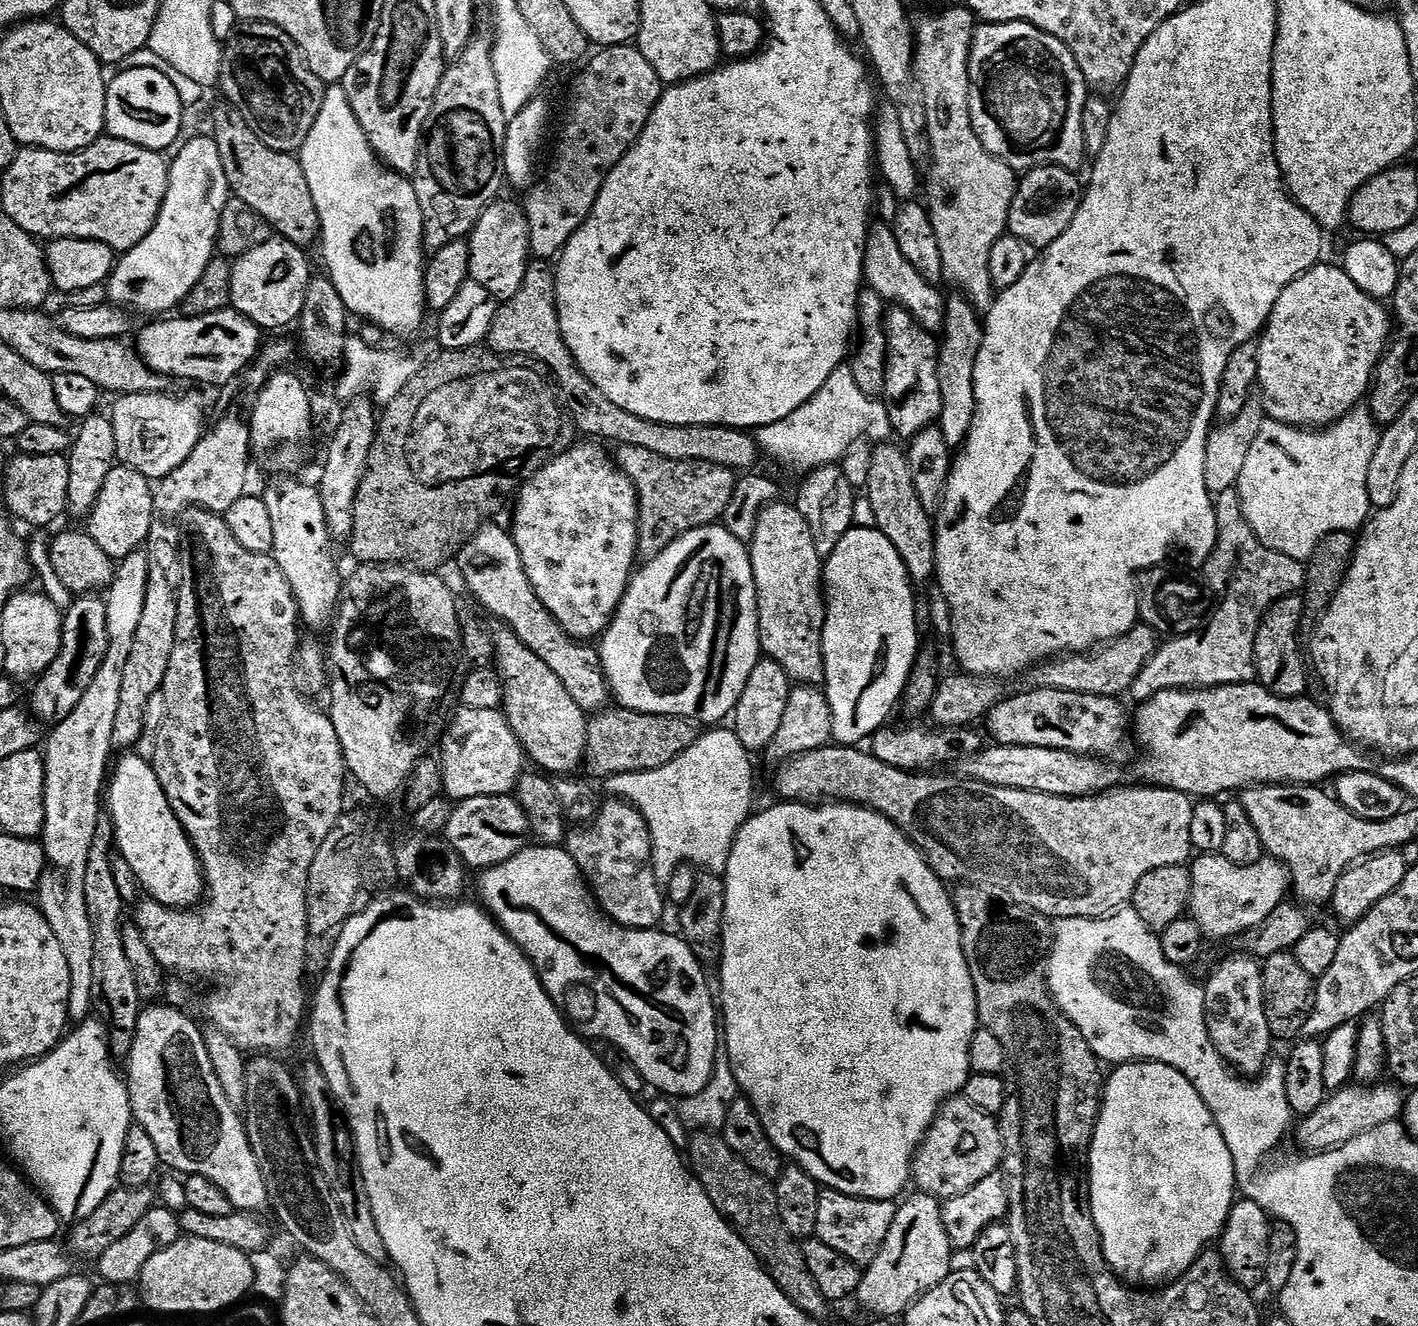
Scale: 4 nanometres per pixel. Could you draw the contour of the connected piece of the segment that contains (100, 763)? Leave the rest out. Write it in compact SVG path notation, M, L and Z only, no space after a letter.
M147 551L131 552L129 556L119 561L116 574L106 589L106 634L110 634L110 642L106 646L106 658L102 666L98 666L98 674L94 674L94 682L90 682L90 690L86 690L86 694L82 694L82 702L74 706L74 714L70 714L61 724L55 725L47 733L48 749L43 749L42 752L46 770L46 794L44 795L46 818L42 833L46 863L44 876L40 879L38 889L38 897L40 896L38 907L43 912L46 922L50 922L50 930L54 930L58 942L62 942L66 962L70 965L68 1019L72 1022L89 1019L94 1012L92 994L94 990L94 926L90 926L90 913L86 910L86 858L90 858L94 830L102 814L102 797L106 792L106 777L110 772L108 755L113 755L114 752L112 747L114 718L118 715L118 702L122 698L122 670L126 670L126 662L134 646L134 634L138 631L138 621L142 619L142 606L146 606L147 582Z

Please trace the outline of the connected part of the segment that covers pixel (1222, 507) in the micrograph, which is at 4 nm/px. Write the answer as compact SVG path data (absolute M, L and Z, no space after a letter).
M1235 488L1222 490L1215 497L1216 505L1216 545L1206 558L1208 564L1204 572L1208 575L1207 587L1212 587L1211 595L1220 599L1220 605L1211 609L1210 615L1199 632L1191 632L1185 636L1172 636L1157 647L1156 652L1146 662L1142 674L1134 678L1130 696L1136 702L1154 698L1162 690L1175 688L1217 688L1227 684L1246 684L1257 679L1256 659L1254 658L1254 642L1258 634L1258 626L1264 615L1274 602L1287 596L1297 595L1304 587L1305 565L1294 558L1286 558L1286 554L1278 554L1278 550L1270 550L1258 542L1258 534L1250 530L1250 522L1242 514L1242 502Z

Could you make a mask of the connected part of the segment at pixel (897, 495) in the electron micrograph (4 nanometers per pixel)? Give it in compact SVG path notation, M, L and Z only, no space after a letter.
M880 442L872 449L870 478L866 495L872 507L875 527L880 529L886 538L898 550L898 556L908 571L913 585L927 585L936 574L936 530L933 517L922 506L918 499L918 490L914 490L914 474L910 474L908 458L903 447L893 442Z

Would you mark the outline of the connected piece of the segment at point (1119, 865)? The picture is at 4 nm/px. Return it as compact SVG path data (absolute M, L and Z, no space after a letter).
M829 746L804 752L800 756L794 756L791 760L785 760L779 765L776 772L776 792L784 802L847 802L859 804L861 808L872 808L875 812L881 812L886 819L894 822L908 835L914 847L920 849L928 865L936 871L936 875L945 882L956 880L960 884L983 886L985 889L997 888L1005 892L1007 898L1013 904L1021 904L1038 914L1059 922L1066 918L1090 918L1091 916L1107 916L1127 905L1134 894L1134 886L1142 882L1142 877L1150 874L1150 870L1158 870L1158 866L1187 865L1193 859L1194 849L1190 836L1191 814L1194 805L1193 797L1187 796L1173 788L1157 788L1155 786L1121 786L1119 788L1107 788L1105 792L1098 792L1091 796L1051 796L1050 794L1038 794L1030 790L1010 790L1006 786L992 786L986 782L969 780L959 774L953 776L940 776L944 774L913 774L903 772L894 766L886 766L886 762L878 762L871 751L860 746Z

